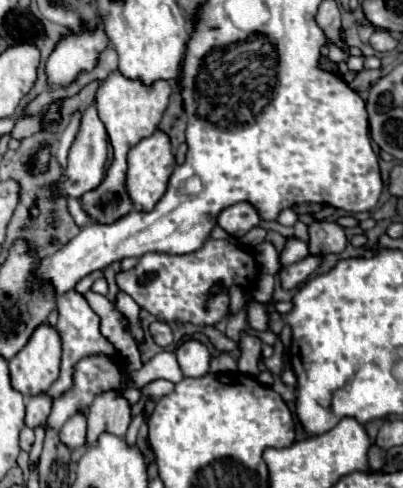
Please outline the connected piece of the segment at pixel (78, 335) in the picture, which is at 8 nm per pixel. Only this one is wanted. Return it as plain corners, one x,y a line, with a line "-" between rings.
68,290
66,294
58,296
58,332
62,336
62,370
60,370
60,378
50,386
50,390
46,392
52,398
58,398
64,390
68,390
72,386
72,374
74,374
74,364
84,358
84,356
92,356
92,354
104,354
108,358
116,358
116,350
114,346
102,336
100,332
100,318
98,314
90,308
90,304
86,302
86,298
76,292
76,290

